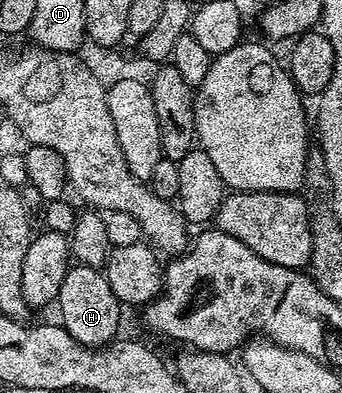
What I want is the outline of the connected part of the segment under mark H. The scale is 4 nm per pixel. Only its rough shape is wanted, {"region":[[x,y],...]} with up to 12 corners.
{"region":[[74,263],[59,286],[61,327],[83,346],[118,335],[123,305],[104,271]]}

